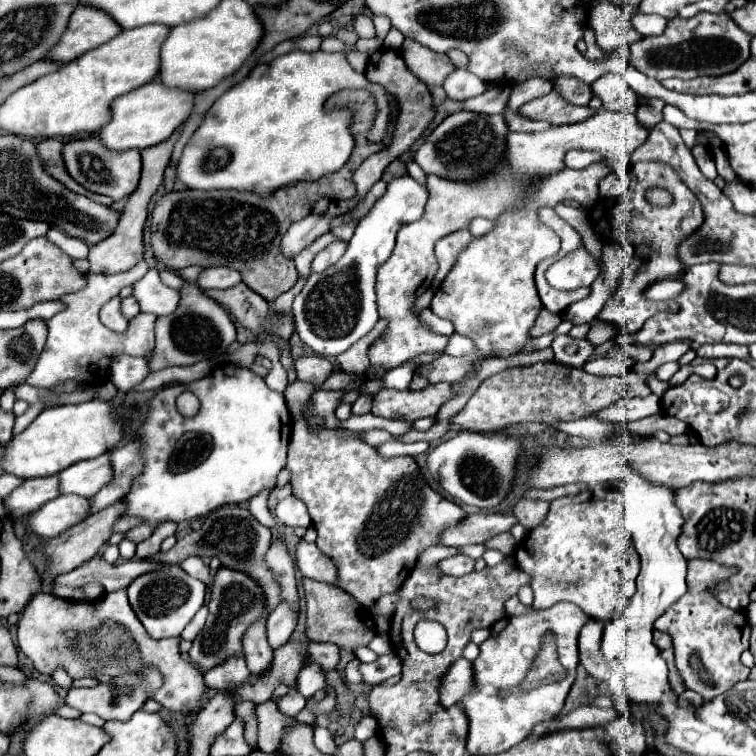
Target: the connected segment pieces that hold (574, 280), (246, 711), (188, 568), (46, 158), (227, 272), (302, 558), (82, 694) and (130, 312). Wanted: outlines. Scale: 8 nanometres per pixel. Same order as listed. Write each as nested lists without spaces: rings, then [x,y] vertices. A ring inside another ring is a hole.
[[[579,246],[571,254],[551,264],[545,276],[547,282],[557,290],[589,286],[599,276],[599,260],[595,260],[595,256],[585,246]]]
[[[251,700],[245,702],[237,702],[235,704],[235,716],[241,718],[245,722],[245,740],[247,744],[257,750],[257,728],[259,728],[259,720],[257,720],[257,704]]]
[[[191,556],[191,558],[187,558],[187,560],[185,560],[183,564],[179,564],[179,566],[181,566],[189,576],[203,580],[205,586],[211,586],[211,580],[213,580],[211,570],[209,570],[209,566],[205,566],[205,562],[203,562],[199,556]]]
[[[43,140],[43,142],[37,144],[37,152],[39,152],[39,156],[41,156],[41,160],[43,160],[47,172],[51,172],[51,176],[55,176],[55,178],[57,178],[61,184],[65,184],[69,190],[73,190],[73,192],[77,192],[77,194],[83,194],[83,196],[87,196],[87,198],[91,198],[91,200],[95,200],[95,202],[99,202],[99,204],[103,204],[103,206],[111,206],[111,204],[113,204],[111,198],[101,196],[101,194],[93,194],[93,192],[85,190],[81,184],[77,184],[77,182],[69,176],[69,172],[67,172],[67,168],[65,168],[65,162],[63,162],[63,152],[61,152],[61,150],[63,150],[63,144],[61,144],[59,140]]]
[[[203,268],[203,272],[197,278],[199,288],[231,288],[237,282],[241,282],[241,276],[233,268]]]
[[[301,539],[295,550],[295,560],[297,560],[297,568],[301,570],[303,576],[319,580],[319,582],[335,584],[335,580],[337,580],[335,564],[331,562],[329,556],[319,552],[317,544],[309,544]]]
[[[149,668],[143,674],[127,674],[127,676],[113,678],[111,684],[99,684],[95,688],[71,688],[67,698],[65,698],[65,704],[71,708],[77,708],[79,712],[93,712],[93,714],[101,716],[103,720],[125,722],[137,710],[141,710],[143,702],[149,698],[149,694],[153,690],[157,690],[161,686],[161,682],[163,682],[161,674],[153,668]]]
[[[123,298],[121,300],[121,312],[123,312],[123,316],[127,318],[127,320],[131,320],[133,316],[137,316],[139,314],[139,306],[135,304],[135,298]]]

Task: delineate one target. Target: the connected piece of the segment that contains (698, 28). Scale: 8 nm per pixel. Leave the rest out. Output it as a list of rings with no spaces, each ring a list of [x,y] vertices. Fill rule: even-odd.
[[[699,12],[693,18],[673,18],[661,36],[645,36],[631,46],[631,64],[655,78],[697,78],[697,76],[725,76],[735,72],[739,64],[749,58],[751,36],[735,24],[729,14]]]

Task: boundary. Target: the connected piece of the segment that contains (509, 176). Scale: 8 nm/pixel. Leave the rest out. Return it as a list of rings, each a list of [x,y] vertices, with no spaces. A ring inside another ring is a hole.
[[[599,112],[583,122],[567,124],[567,126],[551,126],[545,132],[509,132],[507,144],[501,162],[483,178],[473,182],[461,180],[445,180],[435,174],[427,176],[429,200],[425,212],[419,220],[409,222],[399,228],[397,244],[391,258],[379,268],[377,274],[377,306],[379,318],[387,320],[387,328],[369,348],[369,360],[375,366],[393,368],[407,360],[417,358],[419,354],[443,354],[449,336],[439,336],[429,332],[419,322],[419,316],[411,312],[413,300],[429,290],[435,274],[437,274],[437,258],[435,258],[435,242],[443,236],[467,230],[471,220],[477,216],[497,218],[503,212],[523,208],[535,194],[539,178],[557,174],[563,170],[563,156],[571,148],[593,150],[593,152],[633,152],[647,138],[647,128],[643,128],[635,114],[629,112]]]

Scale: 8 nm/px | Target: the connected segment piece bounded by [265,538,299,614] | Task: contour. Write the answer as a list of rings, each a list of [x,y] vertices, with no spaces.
[[[275,538],[269,552],[265,554],[265,564],[273,572],[273,580],[277,580],[281,588],[281,602],[287,600],[287,604],[299,614],[299,596],[297,596],[297,586],[295,586],[295,566],[293,558],[289,556],[285,548],[285,540]]]

